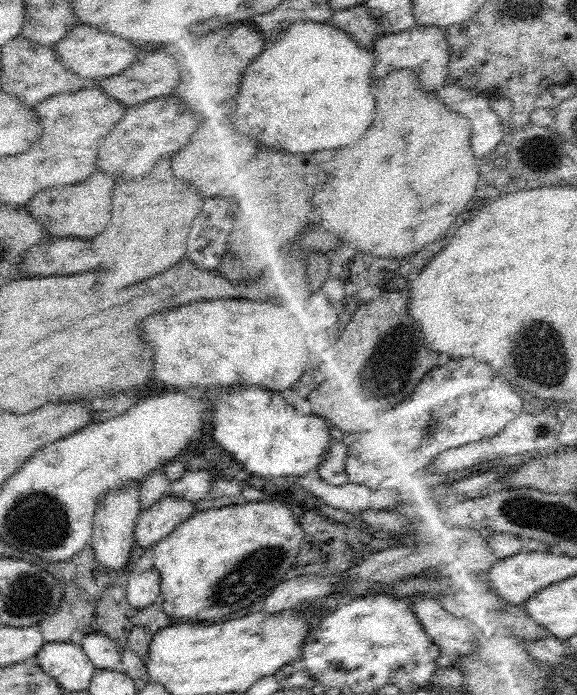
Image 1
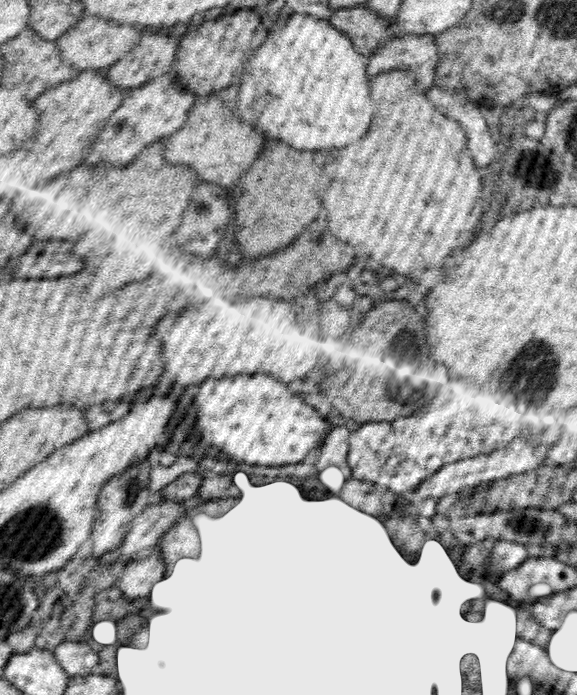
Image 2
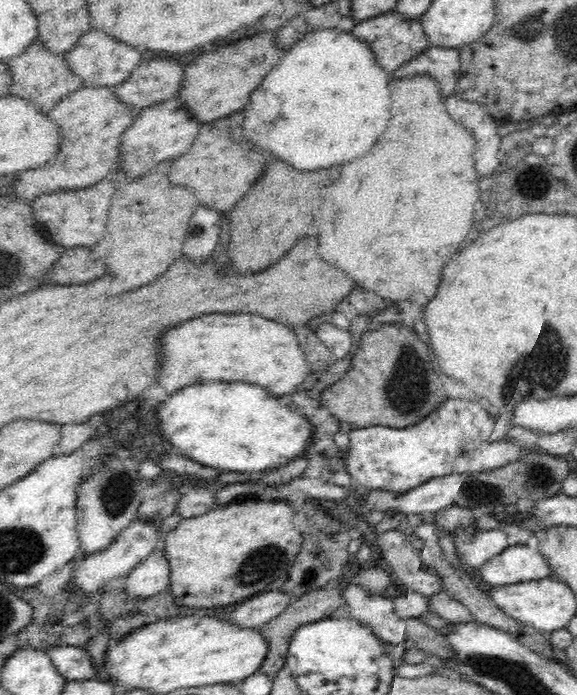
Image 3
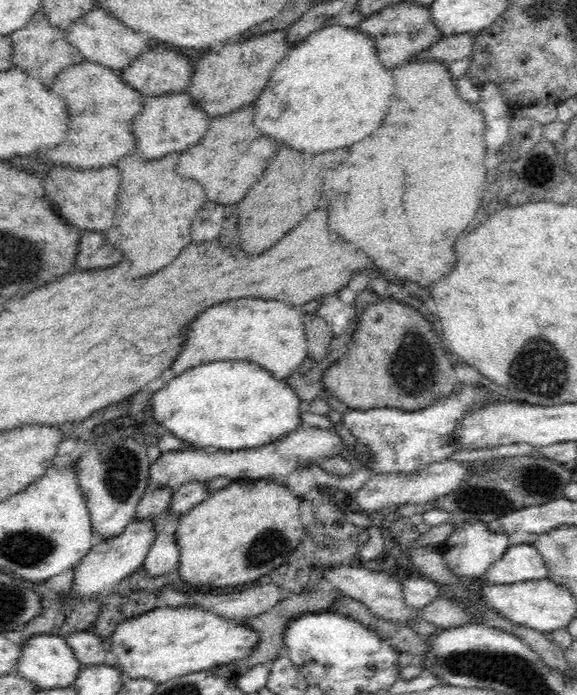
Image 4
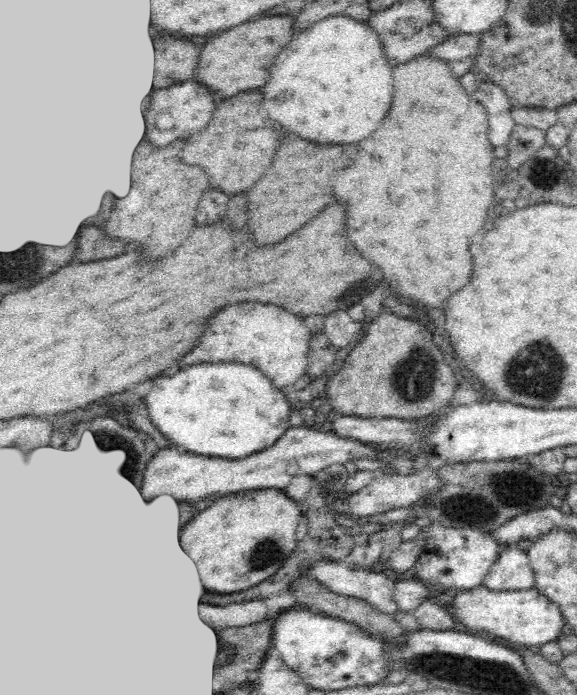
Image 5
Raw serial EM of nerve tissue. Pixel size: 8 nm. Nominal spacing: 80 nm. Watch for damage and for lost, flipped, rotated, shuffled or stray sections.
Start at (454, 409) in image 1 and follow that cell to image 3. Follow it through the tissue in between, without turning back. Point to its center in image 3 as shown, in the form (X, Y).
(460, 437)

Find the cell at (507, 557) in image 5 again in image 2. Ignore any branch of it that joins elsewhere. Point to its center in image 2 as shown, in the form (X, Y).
(542, 576)

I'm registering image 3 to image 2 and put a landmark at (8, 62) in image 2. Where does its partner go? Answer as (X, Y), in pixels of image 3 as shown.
(10, 78)

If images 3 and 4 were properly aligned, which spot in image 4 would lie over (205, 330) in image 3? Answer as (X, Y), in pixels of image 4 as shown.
(209, 317)

